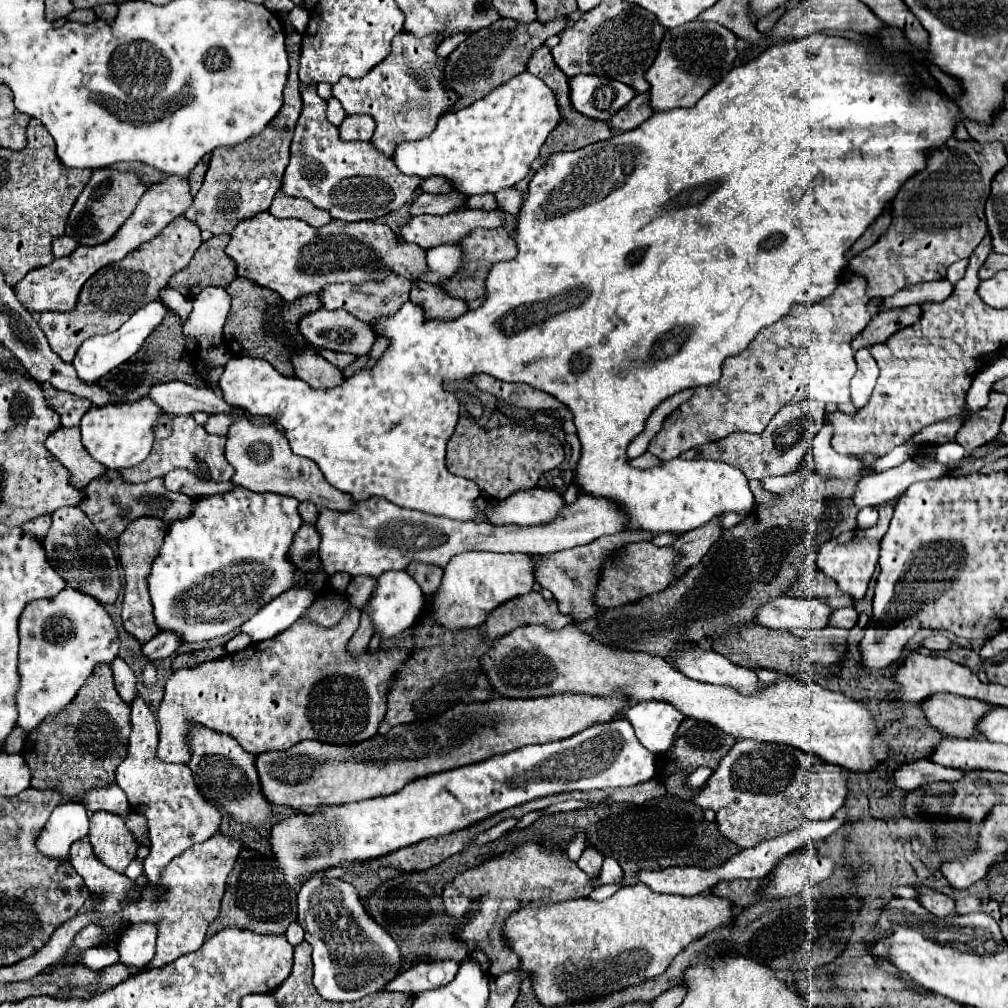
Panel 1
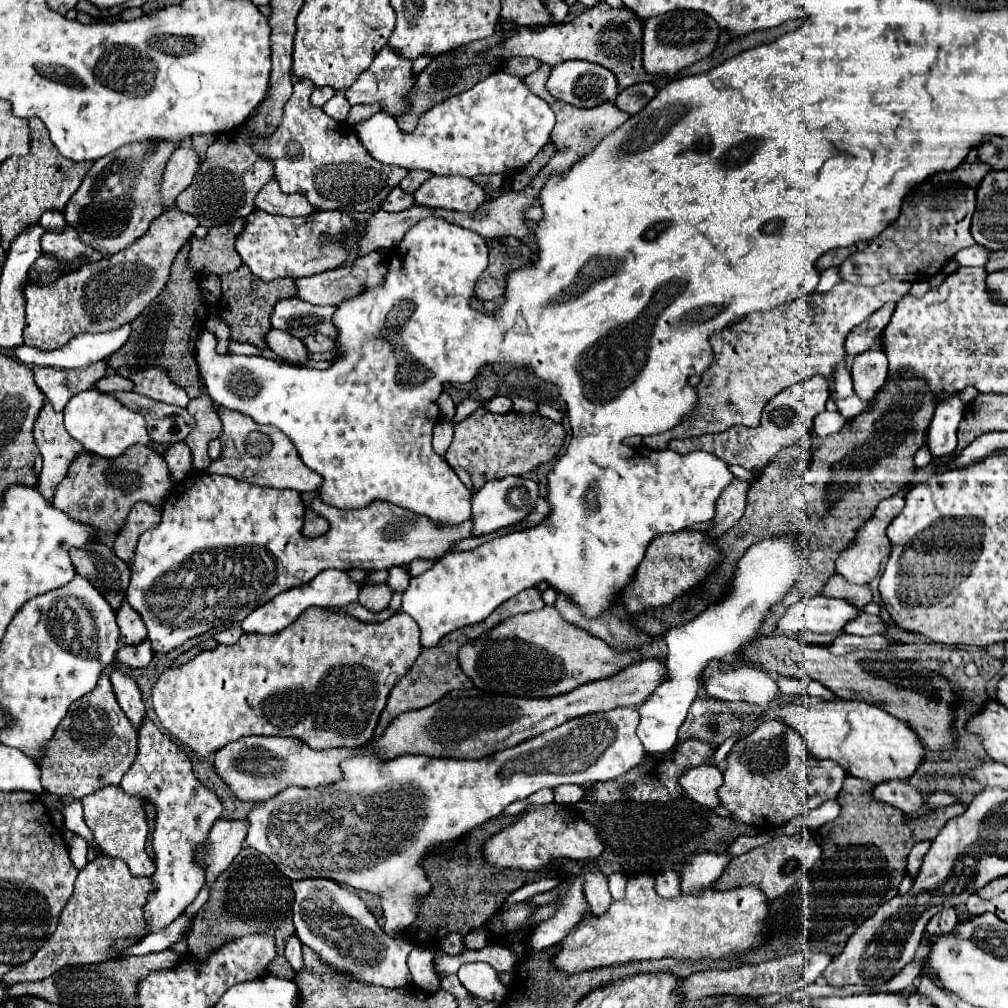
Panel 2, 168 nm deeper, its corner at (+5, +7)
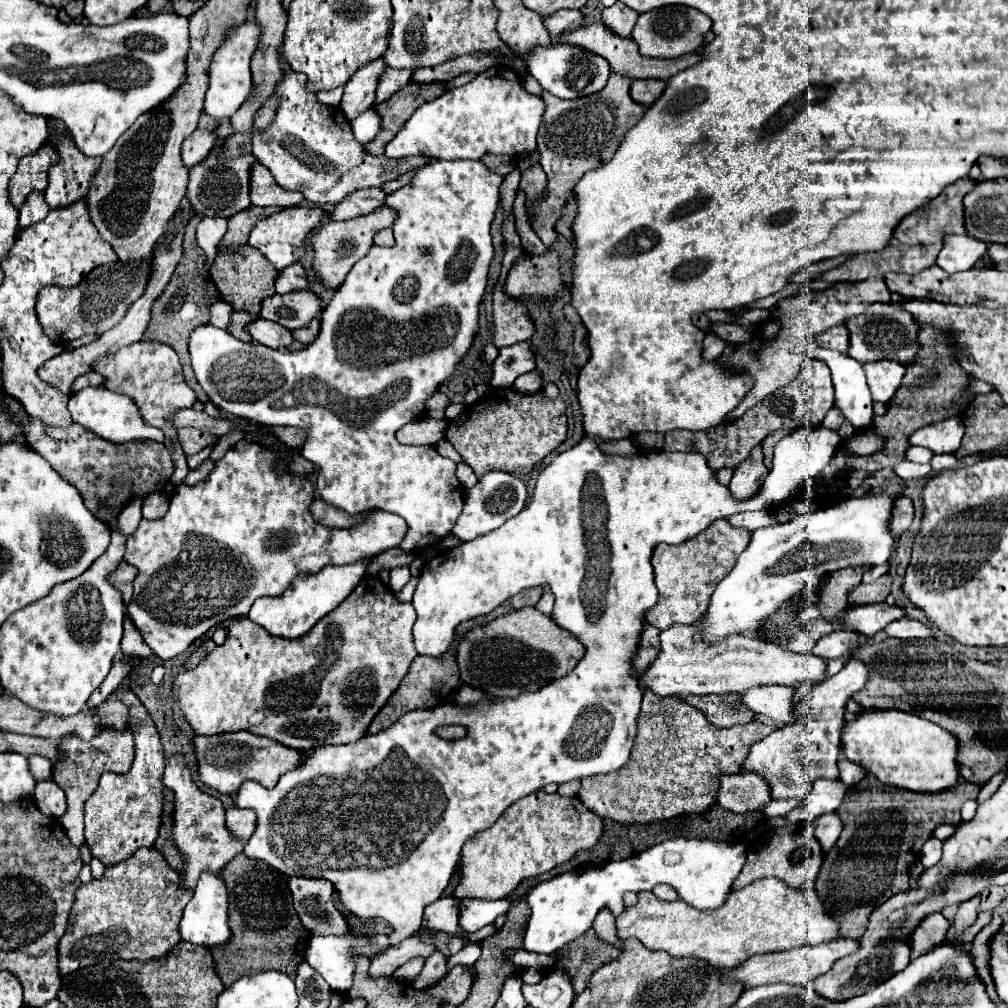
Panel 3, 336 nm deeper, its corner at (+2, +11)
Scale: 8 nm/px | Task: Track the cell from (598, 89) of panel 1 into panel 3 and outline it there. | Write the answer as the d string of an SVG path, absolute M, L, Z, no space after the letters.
M562 42L532 48L524 58L524 66L528 74L532 74L540 82L544 90L558 98L580 98L594 94L606 86L606 80L610 76L610 66L602 56L596 56L594 52L588 52L580 46Z

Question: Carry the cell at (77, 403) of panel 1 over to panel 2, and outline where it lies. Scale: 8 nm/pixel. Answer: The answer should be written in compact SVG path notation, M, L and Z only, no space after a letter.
M97 362L83 370L57 370L39 366L33 368L33 372L35 372L35 384L45 392L49 404L57 412L63 412L71 396L93 388L95 382L107 374L107 364Z

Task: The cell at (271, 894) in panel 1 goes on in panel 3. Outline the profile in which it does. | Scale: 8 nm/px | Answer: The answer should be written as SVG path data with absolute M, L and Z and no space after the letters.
M238 854L234 860L230 860L220 876L228 884L228 924L232 928L230 942L212 948L216 974L220 976L220 980L230 986L240 976L250 976L252 972L262 970L280 970L286 976L294 978L304 952L304 948L298 946L302 946L302 942L306 944L310 940L310 934L300 924L300 918L292 906L292 896L288 894L286 884L288 878L272 870L268 864L252 860L244 854Z

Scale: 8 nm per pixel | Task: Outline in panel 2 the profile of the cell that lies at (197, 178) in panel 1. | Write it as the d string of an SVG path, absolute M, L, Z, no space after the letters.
M201 134L201 136L193 136L193 150L199 156L199 162L205 160L205 150L209 148L209 144L213 144L215 134Z

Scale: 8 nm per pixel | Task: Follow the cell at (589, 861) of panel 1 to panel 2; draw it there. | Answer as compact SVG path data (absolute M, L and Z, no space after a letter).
M587 864L587 868L583 870L585 876L585 898L591 904L593 914L603 914L609 904L611 904L611 894L607 888L607 878L601 874L597 864Z

